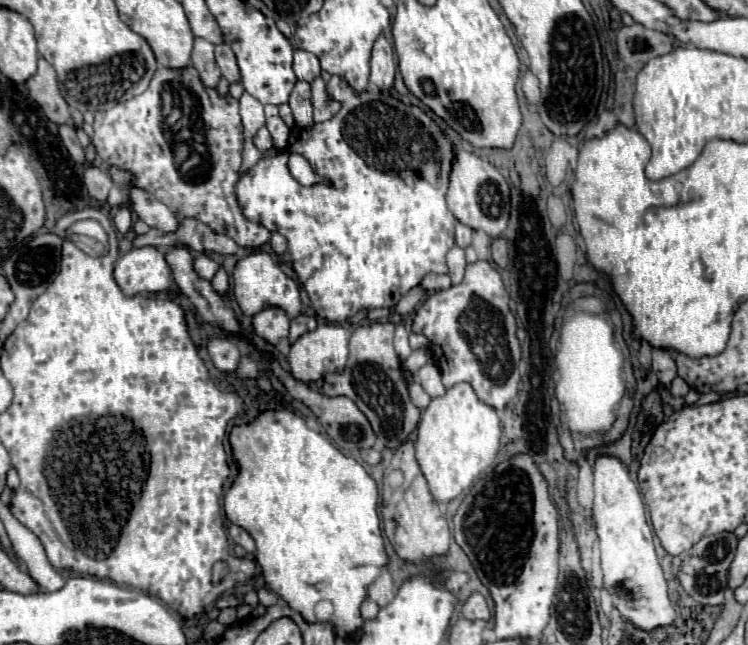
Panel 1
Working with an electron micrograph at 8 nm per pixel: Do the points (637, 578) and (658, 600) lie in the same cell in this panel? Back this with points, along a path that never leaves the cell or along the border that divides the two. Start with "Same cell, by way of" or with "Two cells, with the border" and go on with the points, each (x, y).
Same cell, by way of (651, 589)

